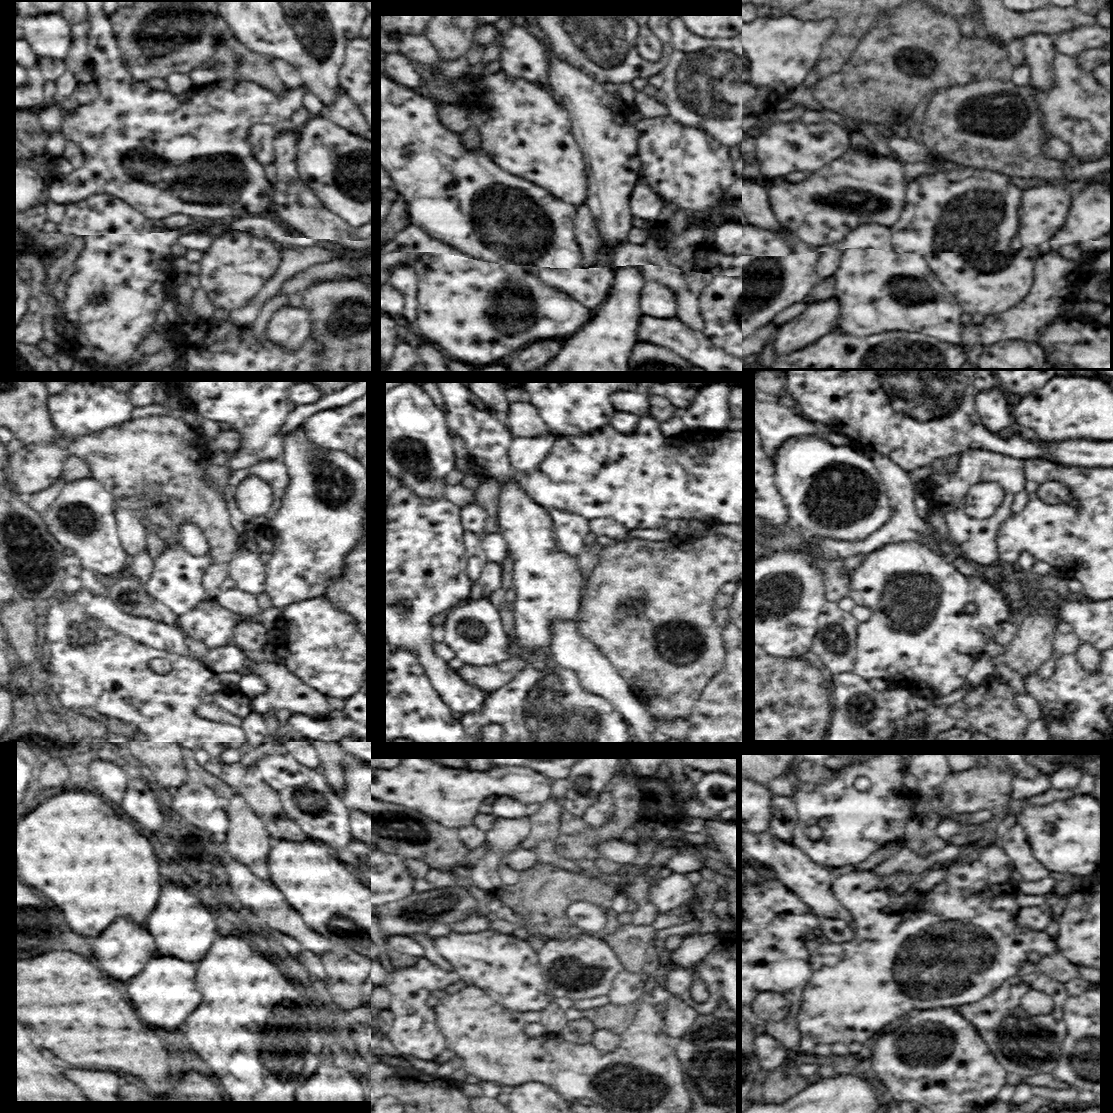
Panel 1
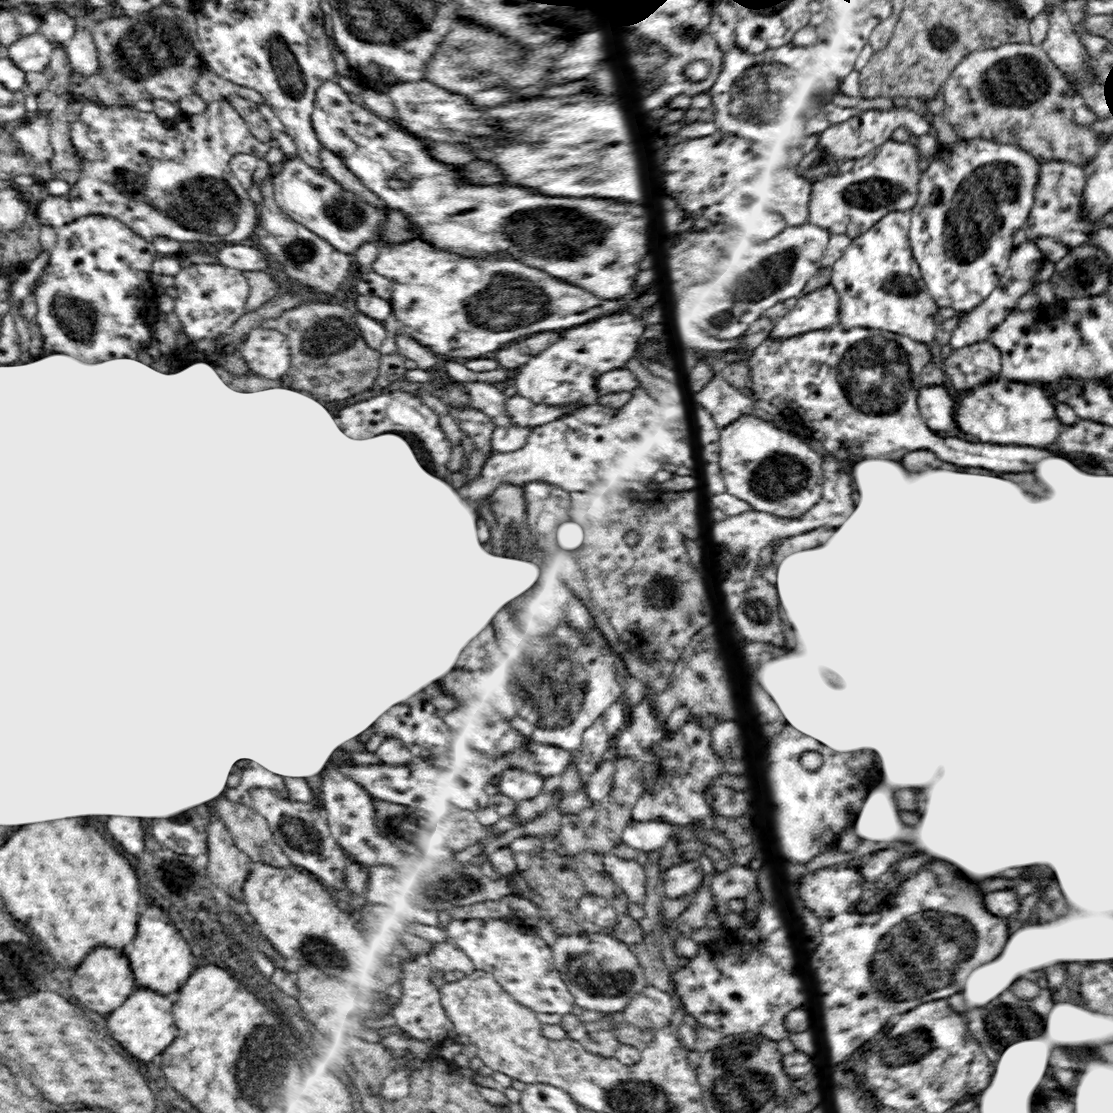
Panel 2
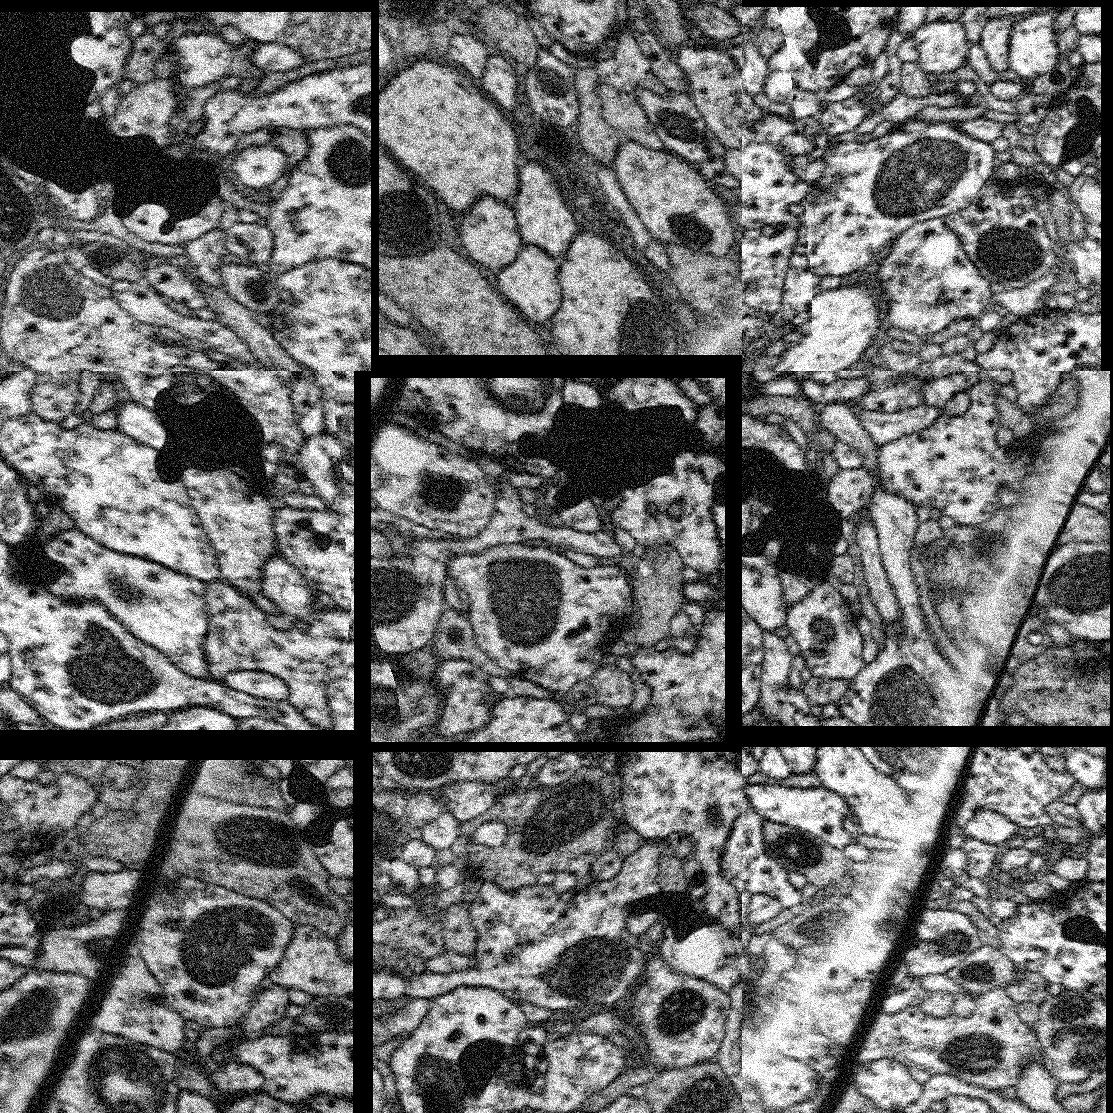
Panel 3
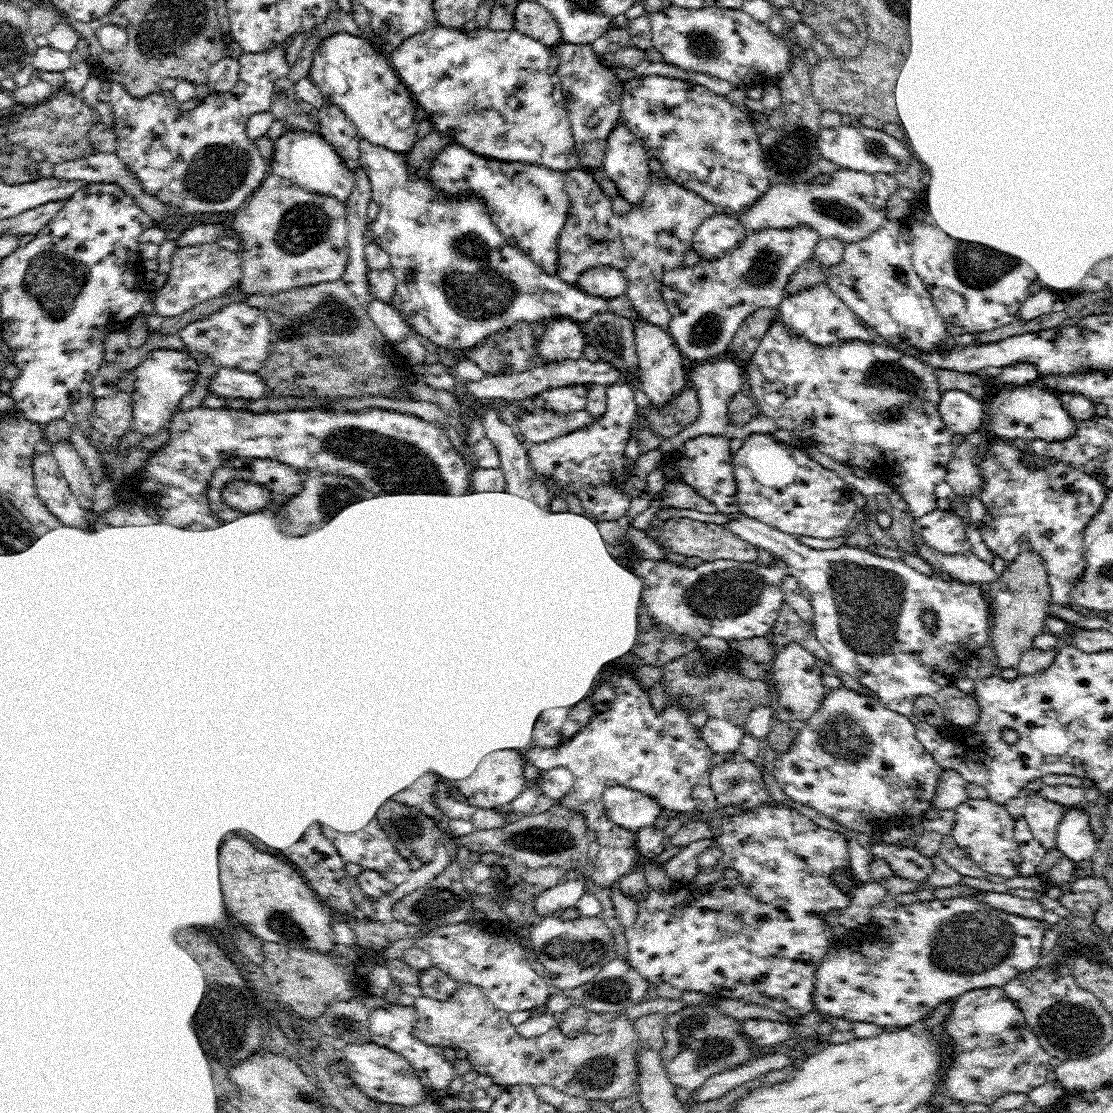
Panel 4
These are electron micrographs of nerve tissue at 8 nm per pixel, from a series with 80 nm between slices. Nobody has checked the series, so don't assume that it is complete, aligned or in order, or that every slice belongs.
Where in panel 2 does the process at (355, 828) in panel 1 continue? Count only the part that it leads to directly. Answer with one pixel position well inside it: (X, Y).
(387, 884)

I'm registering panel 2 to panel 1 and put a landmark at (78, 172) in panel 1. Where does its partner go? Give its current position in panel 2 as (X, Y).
(68, 191)

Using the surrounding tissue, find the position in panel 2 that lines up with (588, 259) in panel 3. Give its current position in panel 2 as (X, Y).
(206, 987)

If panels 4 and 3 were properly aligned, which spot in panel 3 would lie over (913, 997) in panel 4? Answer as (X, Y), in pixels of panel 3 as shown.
(867, 241)

